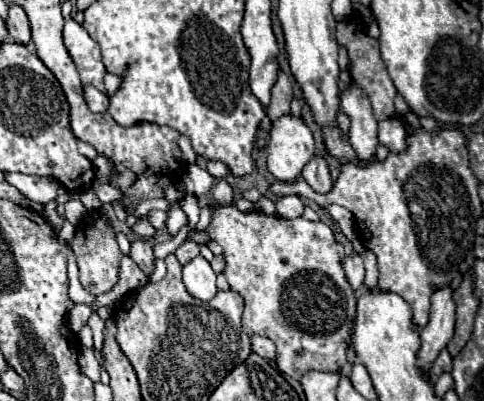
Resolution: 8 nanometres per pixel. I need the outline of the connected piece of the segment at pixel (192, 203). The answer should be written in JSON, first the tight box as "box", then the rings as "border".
{"box":[182,192,200,229],"border":[[[184,192],[184,198],[182,198],[182,210],[186,212],[188,216],[188,226],[194,229],[199,221],[200,206],[198,204],[198,198]]]}

